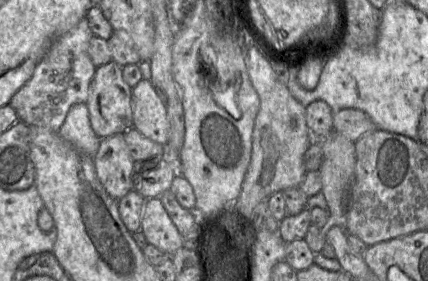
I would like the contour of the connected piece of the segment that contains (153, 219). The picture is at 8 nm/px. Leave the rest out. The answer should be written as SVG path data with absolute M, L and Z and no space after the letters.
M159 197L146 199L140 229L149 244L168 256L186 245Z

